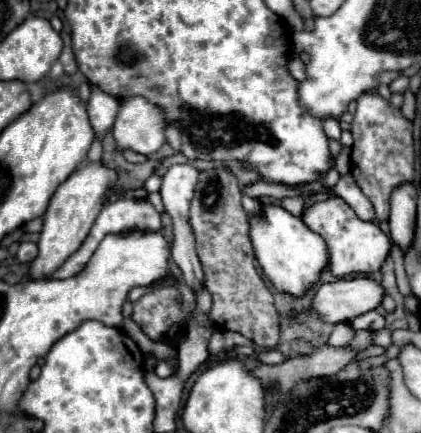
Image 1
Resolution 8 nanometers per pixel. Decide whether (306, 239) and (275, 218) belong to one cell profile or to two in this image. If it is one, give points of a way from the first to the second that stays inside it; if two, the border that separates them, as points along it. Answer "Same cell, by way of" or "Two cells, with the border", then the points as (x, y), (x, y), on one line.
Same cell, by way of (304, 246)

